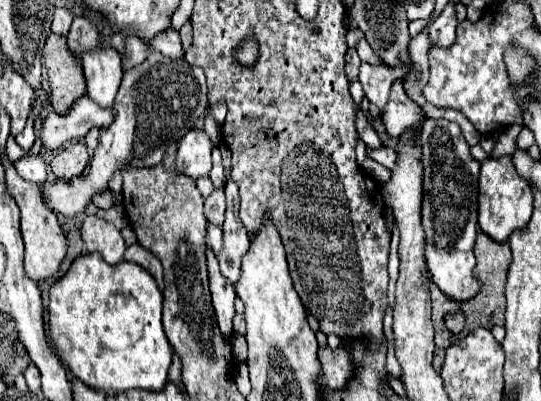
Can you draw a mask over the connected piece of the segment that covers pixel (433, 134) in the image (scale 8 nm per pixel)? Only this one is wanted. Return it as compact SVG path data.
M425 120L423 122L423 228L427 236L425 244L425 256L427 266L431 270L433 282L439 286L439 290L457 302L471 300L481 290L481 280L475 278L475 256L473 256L473 244L477 236L477 178L481 164L471 156L469 144L465 142L461 128L455 122L449 120Z

